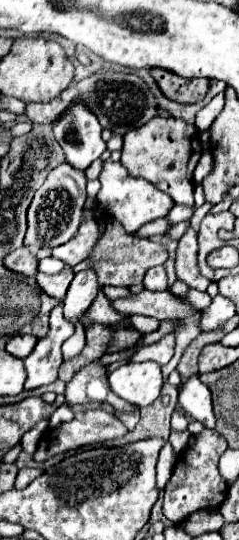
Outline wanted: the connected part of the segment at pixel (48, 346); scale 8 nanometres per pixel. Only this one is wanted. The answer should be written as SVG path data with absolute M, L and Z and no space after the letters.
M63 301L50 313L50 331L42 337L34 351L24 359L26 365L26 389L36 389L48 383L54 383L58 377L58 367L62 363L62 343L76 331L76 325L66 321L63 315Z

